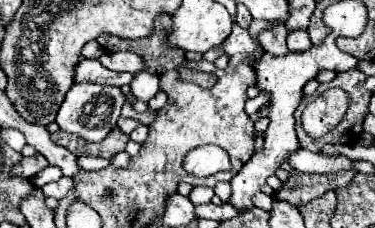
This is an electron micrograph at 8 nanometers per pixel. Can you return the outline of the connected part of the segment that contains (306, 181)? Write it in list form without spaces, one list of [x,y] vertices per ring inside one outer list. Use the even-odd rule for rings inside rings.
[[[342,171],[336,175],[308,175],[308,173],[300,173],[300,175],[290,175],[290,179],[284,183],[284,187],[280,191],[274,193],[276,199],[282,201],[290,201],[292,205],[304,205],[316,197],[322,197],[328,189],[338,189],[338,187],[346,187],[352,177],[356,173],[354,171]]]

